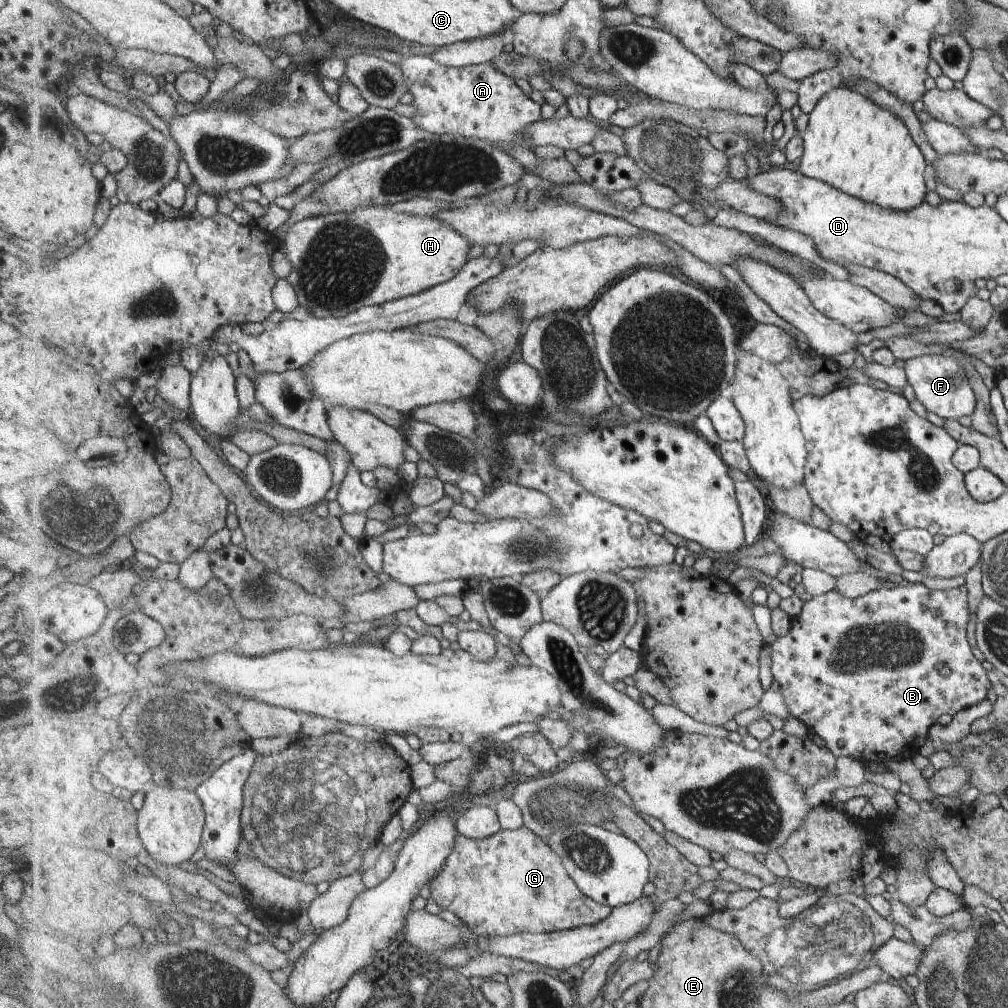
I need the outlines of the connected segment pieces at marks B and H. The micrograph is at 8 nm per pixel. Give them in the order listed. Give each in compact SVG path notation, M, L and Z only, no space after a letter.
M908 583L894 588L877 588L860 598L847 598L834 590L828 594L812 597L804 602L802 611L794 618L789 634L779 637L771 647L772 675L782 688L788 712L799 718L809 730L809 733L818 735L826 743L835 757L849 756L861 761L863 764L875 762L885 765L889 758L913 758L917 755L919 746L927 738L927 728L943 714L953 717L961 708L967 708L981 702L989 690L989 680L983 666L973 658L971 648L965 638L965 624L969 618L967 610L967 596L965 586L949 588L949 590L929 590L920 583Z
M382 207L359 208L359 210L355 211L314 216L306 220L301 220L301 222L297 222L289 227L285 240L280 243L280 249L285 254L286 259L291 262L291 266L293 266L292 272L286 279L289 280L291 286L295 288L295 292L297 292L297 296L299 296L299 304L305 306L305 308L309 308L309 310L313 312L313 315L318 318L347 316L347 314L351 314L351 312L360 310L361 308L372 305L383 305L390 301L419 295L421 292L425 292L439 284L448 282L463 270L463 266L467 265L467 258L469 258L471 247L469 240L467 240L463 234L459 234L455 228L451 228L449 224L441 222L441 220L435 218L435 216L393 212L393 210L389 210L389 208Z

